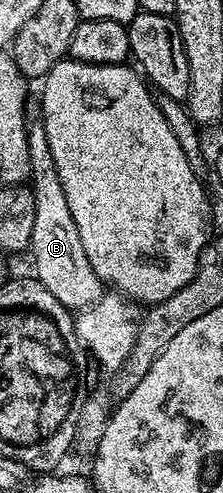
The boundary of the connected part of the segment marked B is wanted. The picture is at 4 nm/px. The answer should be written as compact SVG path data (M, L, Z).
M29 121L26 132L26 148L30 150L30 189L34 196L34 232L32 233L32 266L37 282L43 284L46 292L58 300L58 304L67 310L79 312L93 306L106 292L105 283L90 268L90 260L86 260L86 248L82 248L82 236L78 236L78 224L74 224L74 216L70 216L70 204L66 204L66 192L62 188L62 180L58 180L58 168L54 165L54 156L50 156L50 140L46 140L46 128L43 121Z

